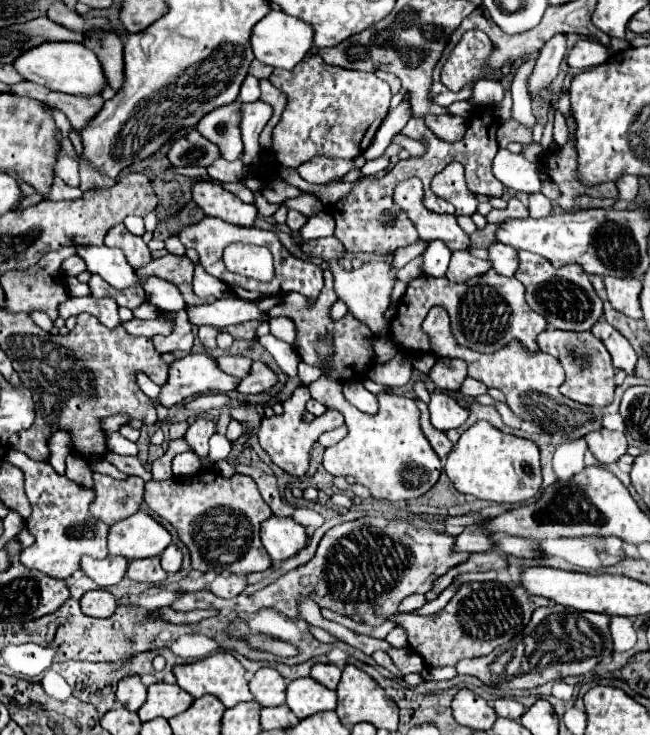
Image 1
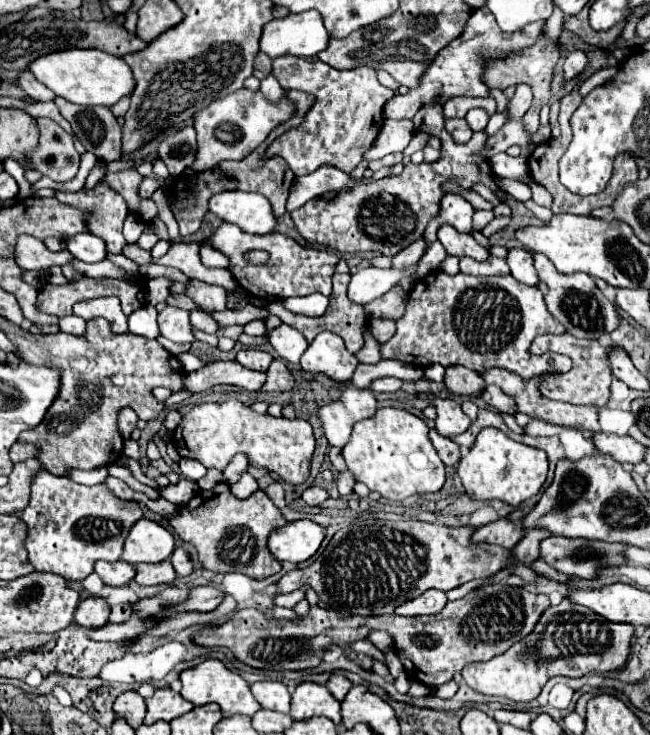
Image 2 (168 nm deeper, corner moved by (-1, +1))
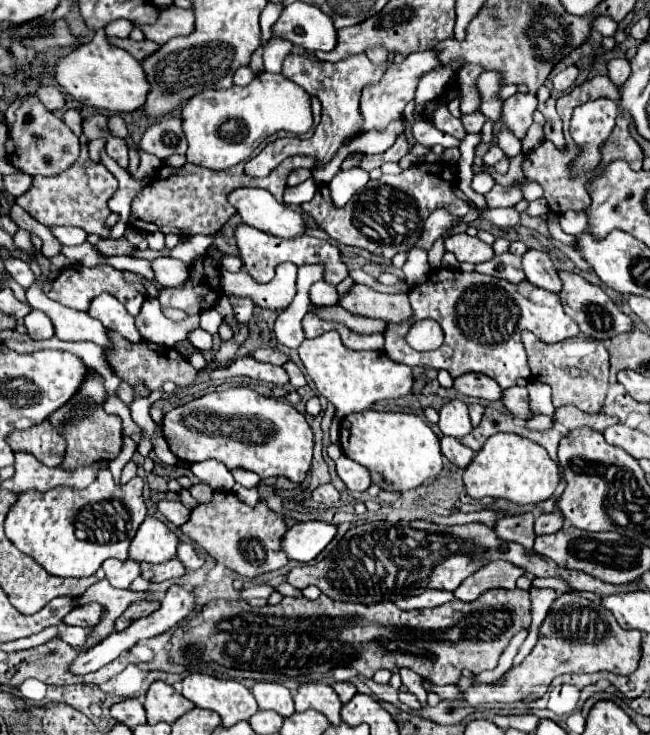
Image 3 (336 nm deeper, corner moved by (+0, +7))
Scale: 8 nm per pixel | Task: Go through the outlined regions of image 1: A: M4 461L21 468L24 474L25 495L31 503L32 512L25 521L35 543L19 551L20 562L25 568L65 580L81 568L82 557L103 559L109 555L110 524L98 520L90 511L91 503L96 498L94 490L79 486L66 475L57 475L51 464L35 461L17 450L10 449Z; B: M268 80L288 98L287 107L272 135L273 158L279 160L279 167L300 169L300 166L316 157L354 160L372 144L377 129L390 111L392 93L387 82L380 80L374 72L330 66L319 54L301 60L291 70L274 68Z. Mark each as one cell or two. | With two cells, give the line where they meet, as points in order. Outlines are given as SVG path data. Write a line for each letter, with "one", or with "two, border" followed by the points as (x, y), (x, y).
A: one
B: one

